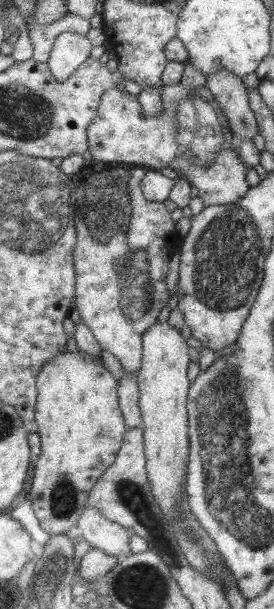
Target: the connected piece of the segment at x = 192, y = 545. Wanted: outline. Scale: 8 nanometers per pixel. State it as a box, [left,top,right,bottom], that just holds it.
[137,321,227,588]

